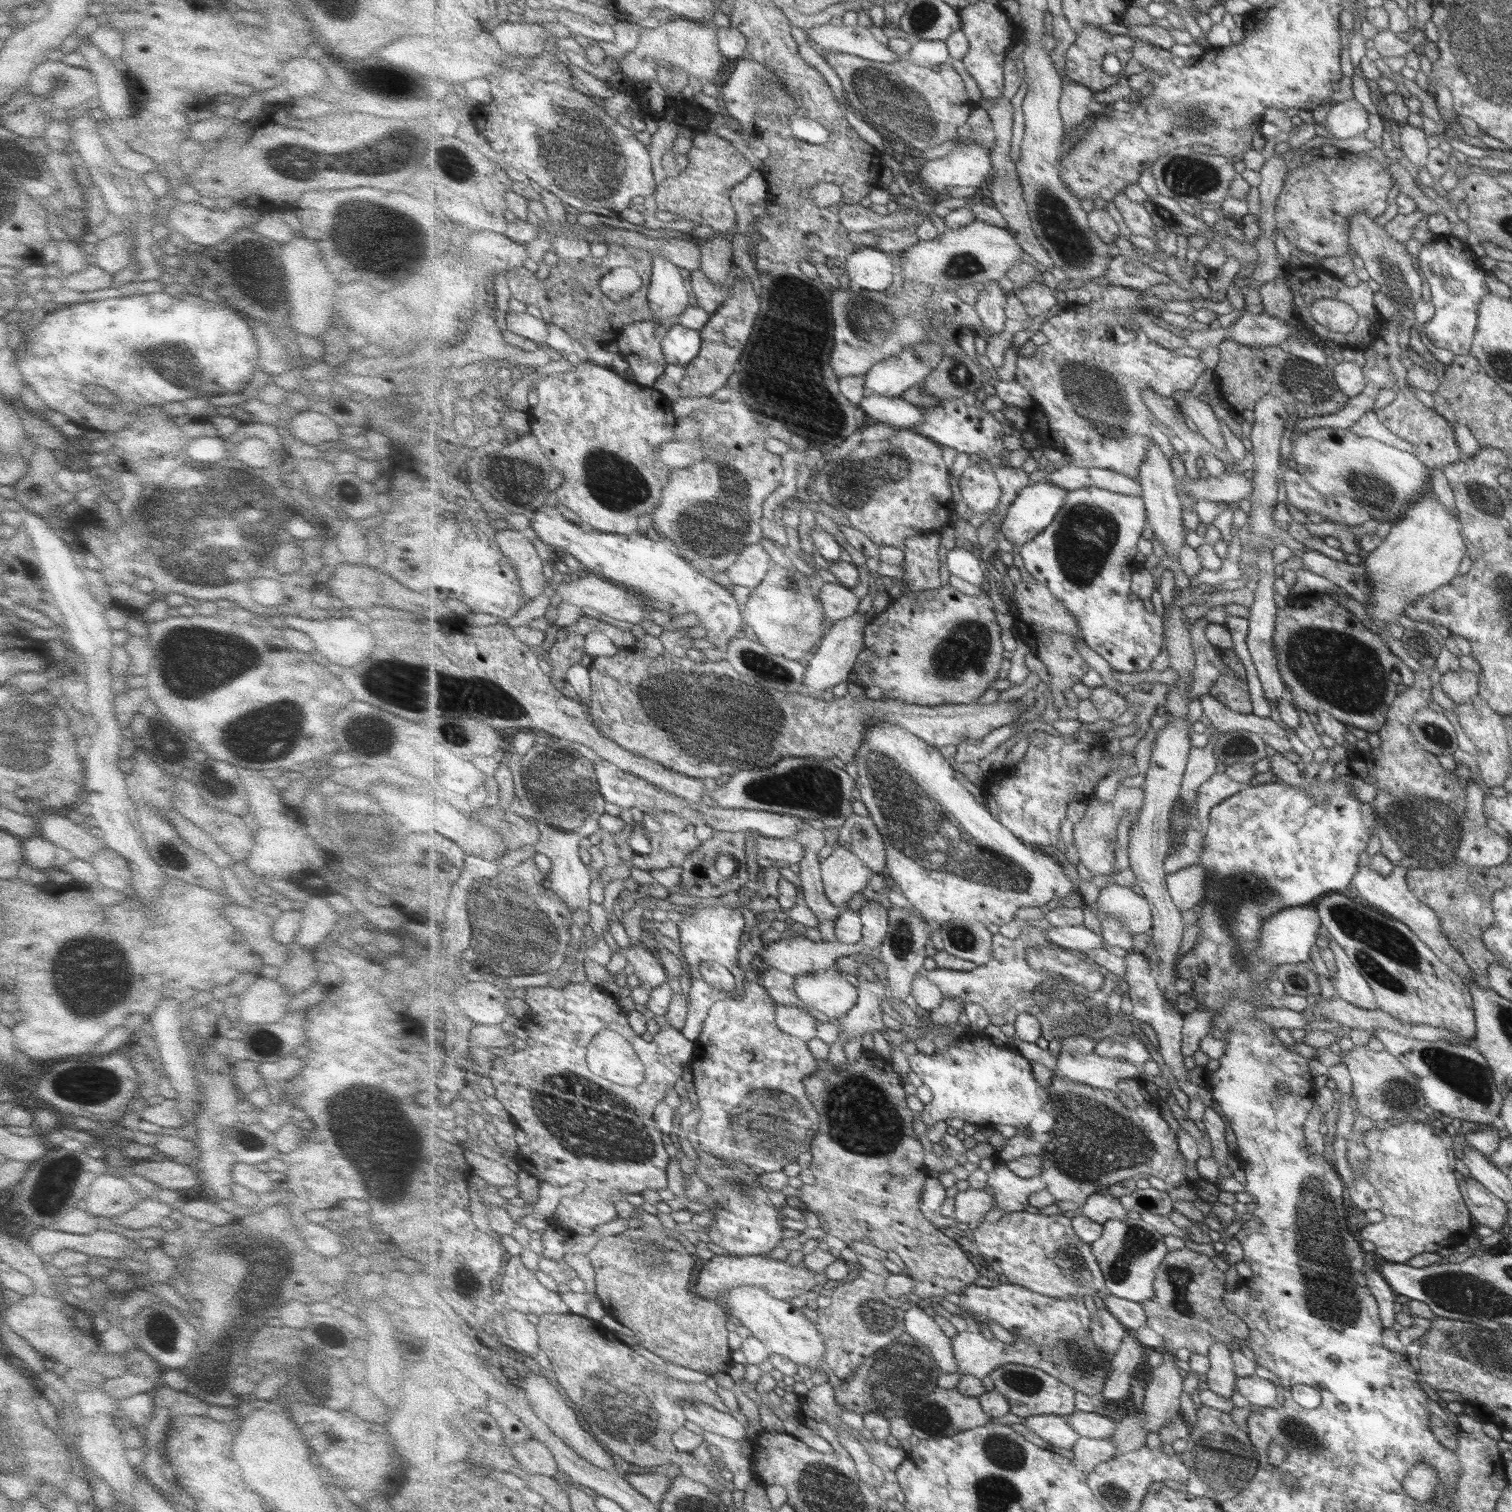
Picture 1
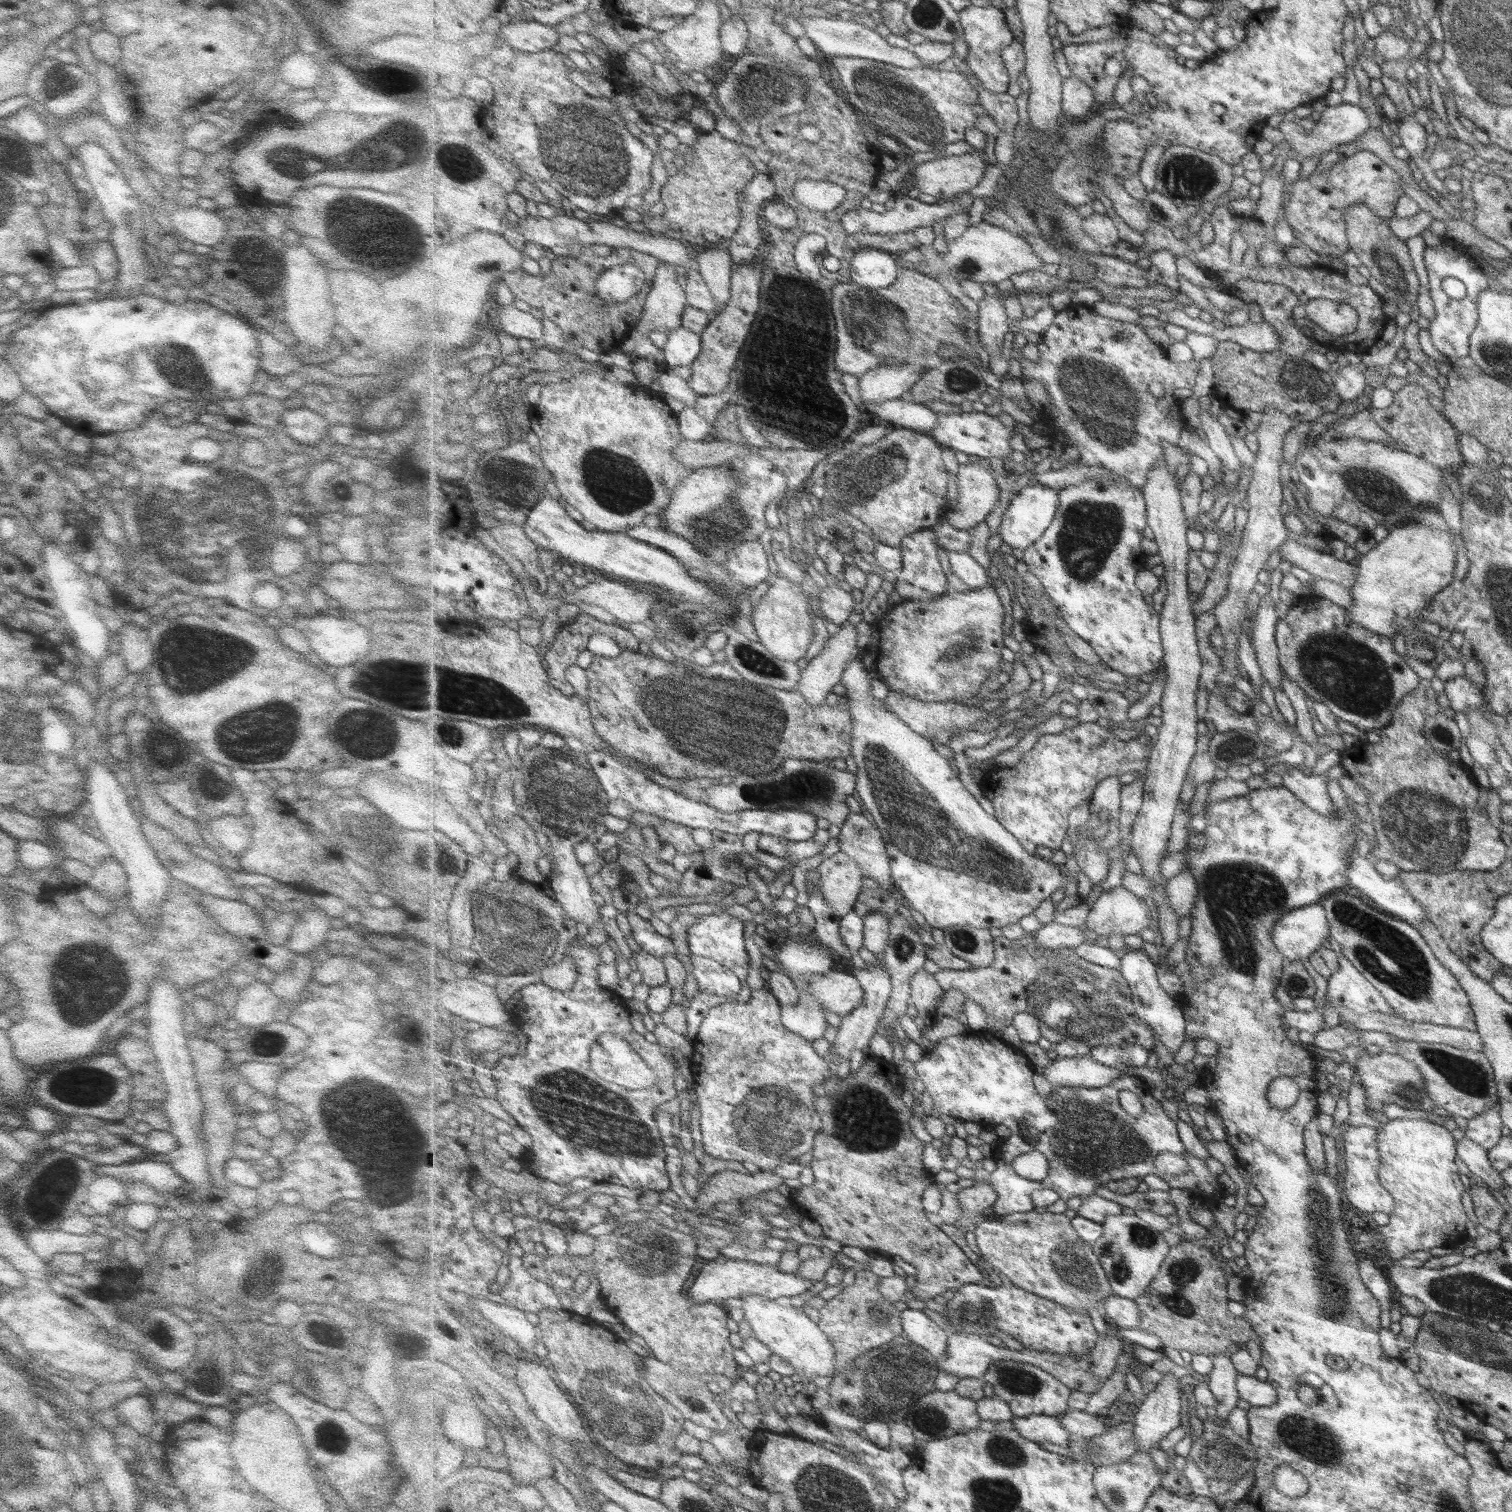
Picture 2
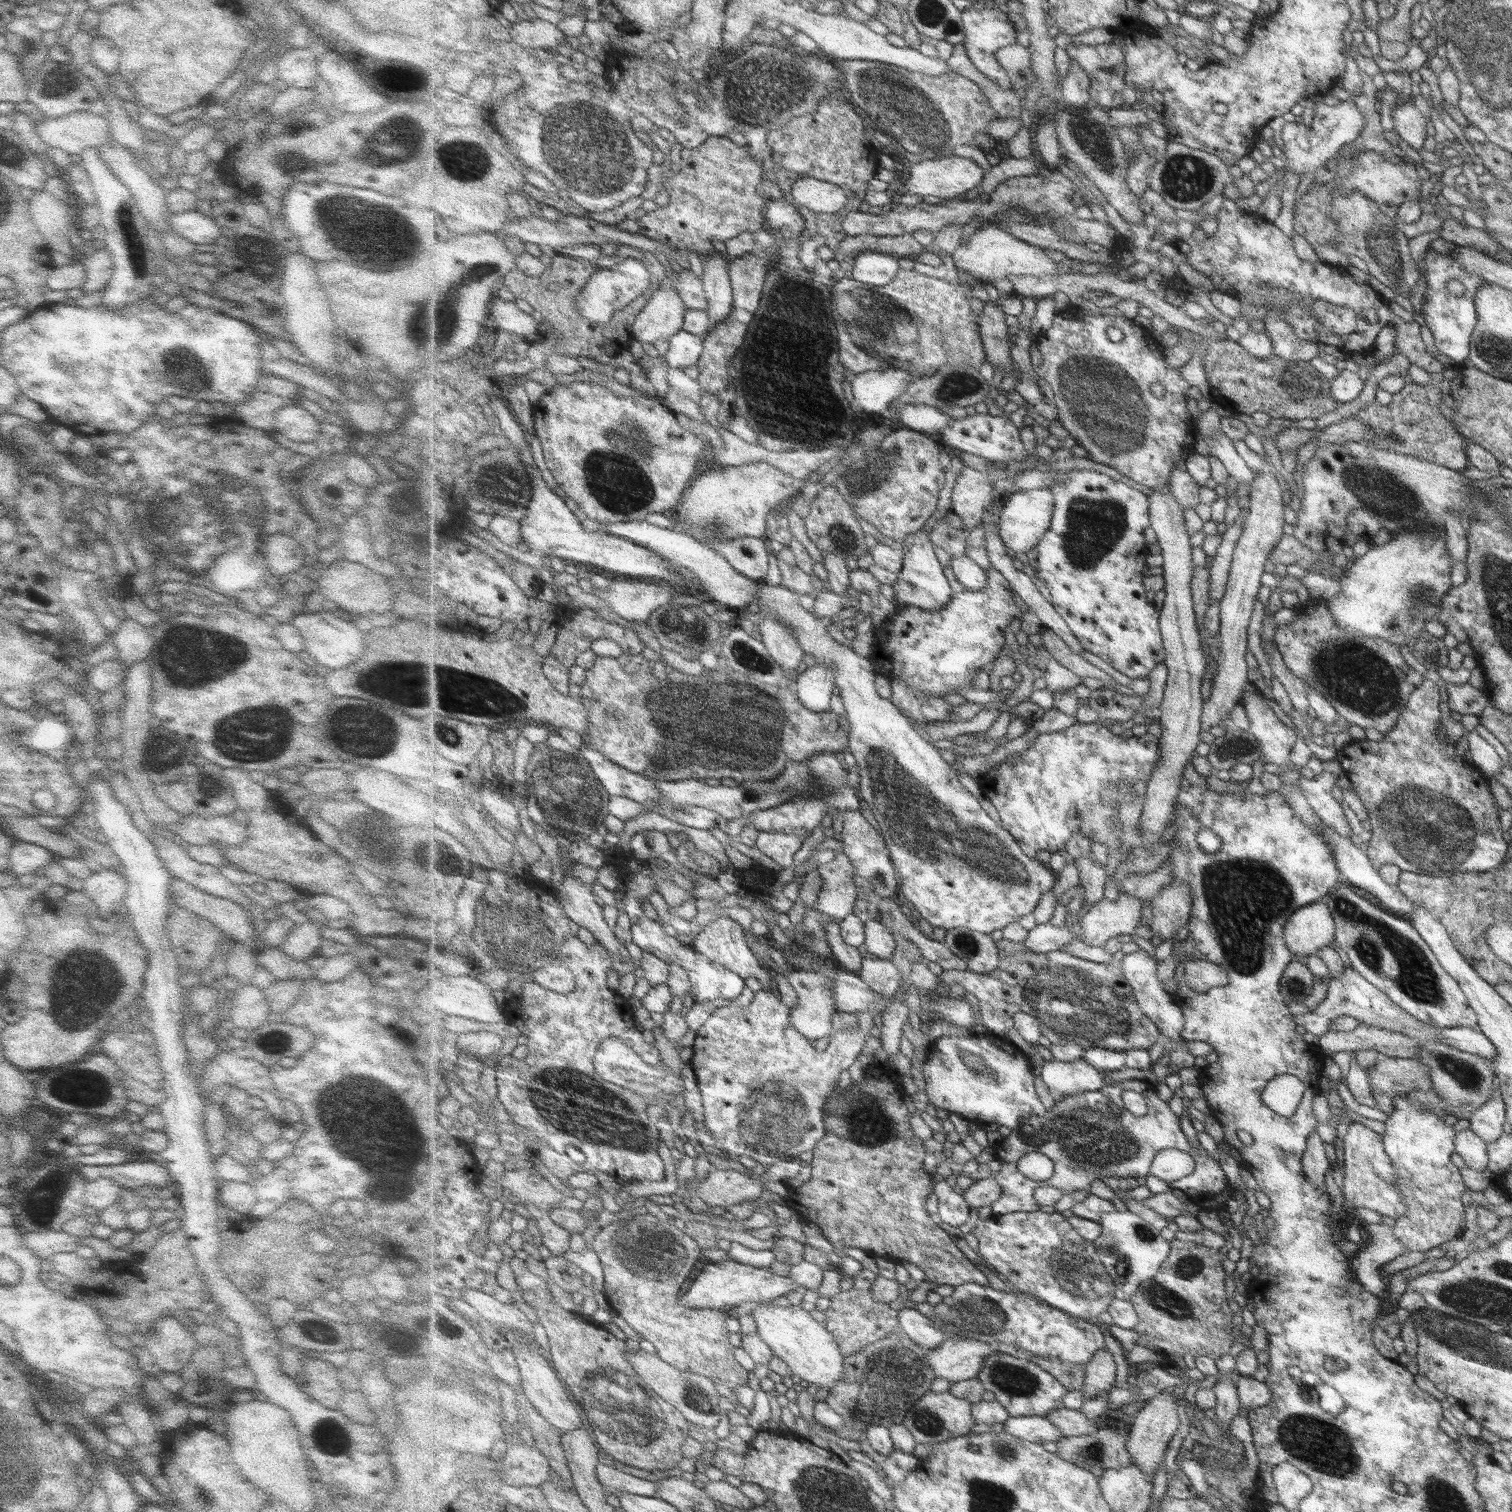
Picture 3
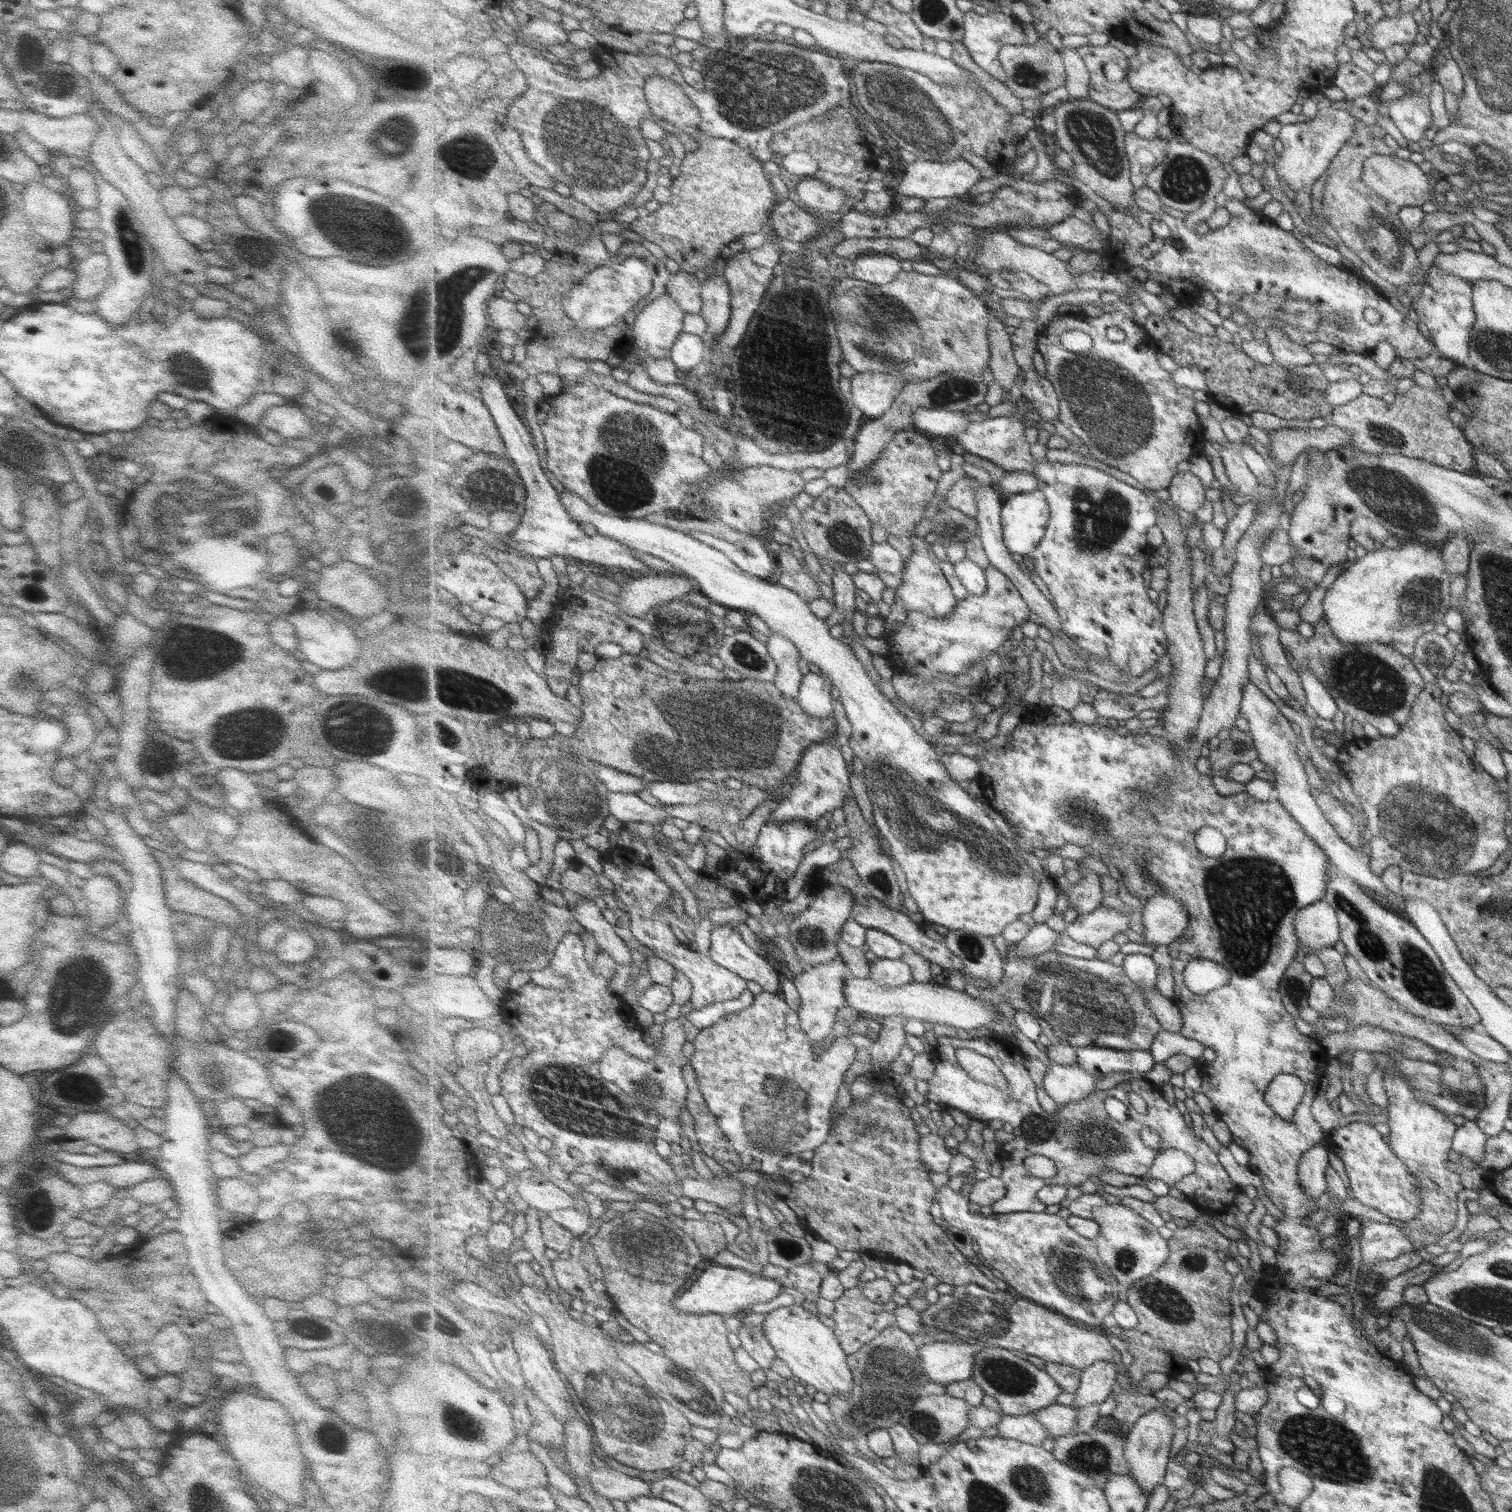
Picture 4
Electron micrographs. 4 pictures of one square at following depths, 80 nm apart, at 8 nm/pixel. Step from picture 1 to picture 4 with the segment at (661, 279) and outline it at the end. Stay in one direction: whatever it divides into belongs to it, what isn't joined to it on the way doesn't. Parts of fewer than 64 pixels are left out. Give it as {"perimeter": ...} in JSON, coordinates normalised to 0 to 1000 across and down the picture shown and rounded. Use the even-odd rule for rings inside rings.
{"perimeter":[[[440,194],[436,198],[429,201],[421,209],[418,220],[419,228],[427,234],[432,237],[442,237],[444,235],[444,230],[452,220],[453,205],[448,201],[443,194]]]}

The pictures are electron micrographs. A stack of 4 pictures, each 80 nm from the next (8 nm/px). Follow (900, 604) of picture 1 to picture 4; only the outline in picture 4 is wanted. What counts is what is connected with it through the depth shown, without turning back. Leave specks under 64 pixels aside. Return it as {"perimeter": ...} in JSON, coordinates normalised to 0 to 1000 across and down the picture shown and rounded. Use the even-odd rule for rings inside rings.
{"perimeter":[[[657,374],[652,376],[653,388],[651,393],[644,394],[634,397],[632,405],[626,409],[616,409],[613,406],[604,404],[593,417],[585,419],[585,422],[588,425],[587,433],[585,436],[589,442],[596,446],[605,447],[606,450],[612,450],[617,452],[617,449],[630,451],[633,446],[640,446],[644,439],[651,438],[654,434],[662,429],[665,423],[668,423],[669,418],[671,414],[677,414],[684,405],[678,396],[673,392],[673,388],[667,382]]]}

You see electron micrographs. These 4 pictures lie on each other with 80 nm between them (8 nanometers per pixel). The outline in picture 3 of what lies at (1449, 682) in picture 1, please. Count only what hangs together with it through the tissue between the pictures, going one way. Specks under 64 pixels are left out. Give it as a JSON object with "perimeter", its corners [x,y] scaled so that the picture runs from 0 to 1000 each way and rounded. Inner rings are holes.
{"perimeter":[[[971,452],[958,452],[956,456],[958,468],[965,473],[978,474],[981,468],[985,466],[979,456],[974,455]]]}

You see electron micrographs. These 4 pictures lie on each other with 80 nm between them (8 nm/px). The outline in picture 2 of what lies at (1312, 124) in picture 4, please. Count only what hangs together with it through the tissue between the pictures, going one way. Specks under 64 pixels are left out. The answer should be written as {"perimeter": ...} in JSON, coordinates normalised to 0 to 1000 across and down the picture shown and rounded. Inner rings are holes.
{"perimeter":[[[886,68],[886,69],[878,71],[874,75],[870,83],[866,86],[863,86],[862,83],[855,80],[847,80],[846,81],[847,87],[849,89],[849,93],[853,95],[853,103],[857,104],[859,103],[859,108],[862,108],[864,104],[874,104],[876,103],[878,101],[885,98],[886,96],[893,95],[896,93],[897,91],[904,86],[904,78],[903,78],[903,74],[900,71],[897,71],[897,69],[894,69],[892,68]]]}

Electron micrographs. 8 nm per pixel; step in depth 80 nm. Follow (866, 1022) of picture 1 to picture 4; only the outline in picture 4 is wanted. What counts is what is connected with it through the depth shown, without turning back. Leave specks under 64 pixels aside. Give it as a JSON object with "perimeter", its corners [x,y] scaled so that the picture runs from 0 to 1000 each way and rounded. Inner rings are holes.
{"perimeter":[[[577,634],[575,647],[588,653],[595,653],[604,649],[603,640],[597,634],[593,635]],[[504,655],[499,659],[499,662],[494,667],[481,671],[473,679],[463,681],[458,688],[460,696],[456,700],[456,704],[460,709],[463,722],[466,725],[466,728],[468,728],[469,734],[474,738],[476,745],[476,747],[478,747],[482,758],[485,761],[487,761],[487,763],[490,763],[490,766],[495,766],[495,772],[497,773],[505,771],[507,772],[508,776],[513,776],[515,771],[517,771],[517,769],[519,769],[519,766],[522,766],[522,763],[532,763],[532,761],[535,761],[538,762],[542,758],[548,755],[551,748],[551,741],[550,741],[551,741],[551,731],[554,729],[554,725],[555,725],[555,721],[556,721],[556,717],[558,717],[558,712],[562,708],[562,705],[565,702],[565,698],[567,698],[567,695],[568,694],[560,685],[552,685],[552,688],[548,693],[550,696],[544,695],[542,700],[538,698],[538,701],[531,702],[531,690],[534,688],[534,683],[531,683],[530,680],[528,680],[528,676],[530,676],[529,671],[526,667],[523,667],[519,661],[517,661],[513,657]]]}

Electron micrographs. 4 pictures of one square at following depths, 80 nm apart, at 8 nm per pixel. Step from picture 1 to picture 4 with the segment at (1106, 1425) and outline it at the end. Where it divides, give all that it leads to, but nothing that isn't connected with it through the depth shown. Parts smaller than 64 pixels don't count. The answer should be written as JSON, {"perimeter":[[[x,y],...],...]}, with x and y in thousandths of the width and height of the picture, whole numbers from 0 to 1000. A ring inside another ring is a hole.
{"perimeter":[[[699,928],[683,936],[691,944],[691,946],[694,946],[694,950],[698,952],[703,950],[712,948],[711,948],[712,935],[712,931]]]}

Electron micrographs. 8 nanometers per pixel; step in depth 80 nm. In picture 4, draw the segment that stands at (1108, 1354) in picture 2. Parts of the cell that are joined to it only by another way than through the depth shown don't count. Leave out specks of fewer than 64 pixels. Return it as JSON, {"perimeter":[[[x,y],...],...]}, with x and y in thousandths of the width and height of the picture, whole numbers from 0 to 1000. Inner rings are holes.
{"perimeter":[[[728,899],[718,905],[714,918],[711,921],[710,931],[714,932],[731,927],[735,923],[740,910],[735,901]]]}

